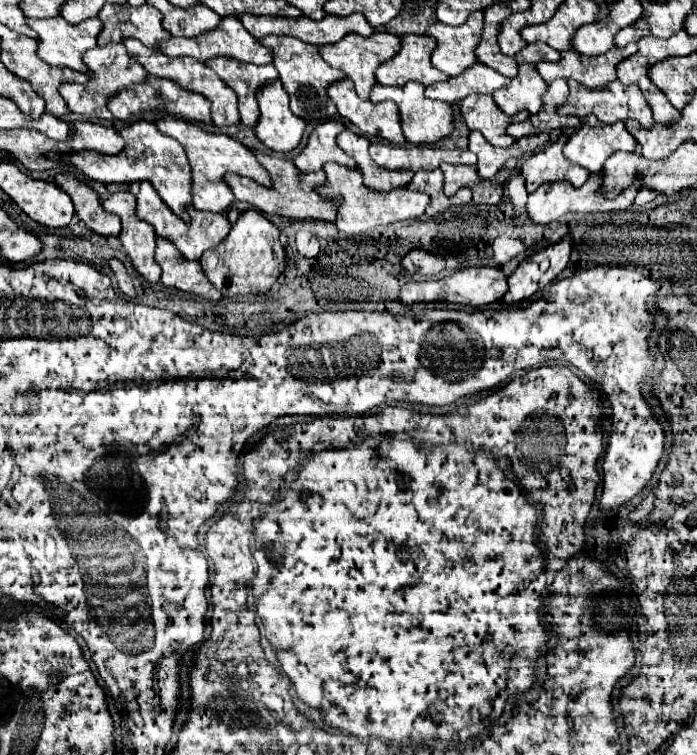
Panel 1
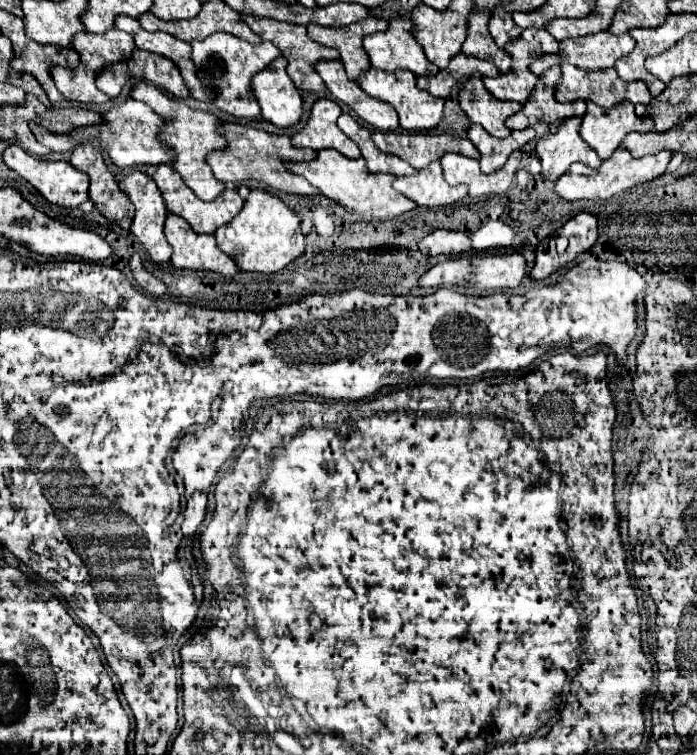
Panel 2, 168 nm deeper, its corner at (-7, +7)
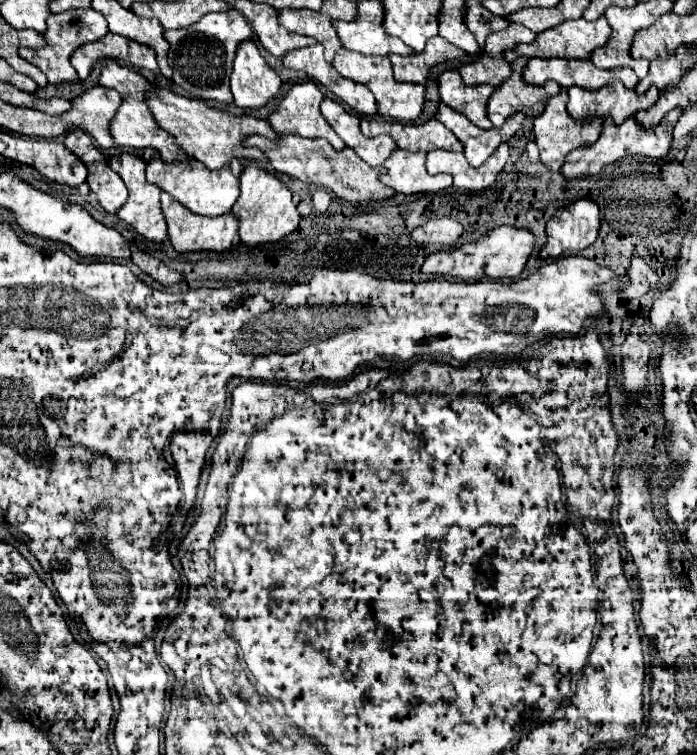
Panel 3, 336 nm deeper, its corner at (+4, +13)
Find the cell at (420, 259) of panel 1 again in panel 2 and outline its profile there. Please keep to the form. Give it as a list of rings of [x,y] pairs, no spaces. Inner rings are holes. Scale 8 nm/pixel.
[[[437,229],[425,239],[419,241],[419,251],[423,255],[461,255],[471,251],[471,239],[461,231],[451,229]]]

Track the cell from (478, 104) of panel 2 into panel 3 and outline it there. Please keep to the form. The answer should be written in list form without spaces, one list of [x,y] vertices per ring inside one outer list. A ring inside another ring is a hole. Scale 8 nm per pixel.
[[[456,69],[444,71],[438,77],[438,85],[444,105],[466,115],[480,129],[492,129],[486,113],[488,99],[494,93],[492,85],[466,85]]]

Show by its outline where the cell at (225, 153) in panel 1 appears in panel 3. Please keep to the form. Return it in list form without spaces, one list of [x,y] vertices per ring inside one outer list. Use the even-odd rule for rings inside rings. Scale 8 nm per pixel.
[[[104,61],[102,65],[102,75],[100,75],[100,85],[104,87],[110,87],[110,89],[116,89],[124,101],[120,105],[120,113],[116,113],[114,121],[112,121],[112,137],[116,137],[116,145],[122,145],[122,147],[134,147],[134,149],[154,149],[162,161],[166,163],[172,163],[172,161],[180,161],[180,163],[186,163],[186,157],[180,149],[172,147],[170,149],[170,135],[166,131],[162,131],[154,119],[154,115],[148,111],[148,105],[146,105],[146,95],[148,91],[154,87],[148,79],[144,79],[138,71],[134,69],[128,69],[128,67],[122,67],[118,65],[116,61]]]

